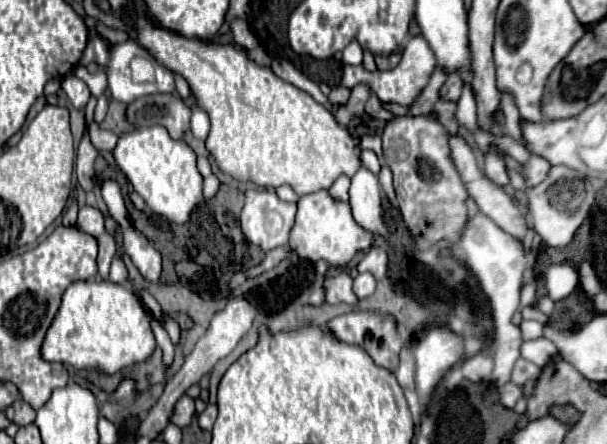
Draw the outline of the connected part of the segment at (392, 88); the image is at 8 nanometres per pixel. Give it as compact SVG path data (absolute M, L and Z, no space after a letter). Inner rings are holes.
M422 35L418 37L410 37L408 43L406 43L406 49L402 51L402 59L400 63L390 69L390 71L366 71L362 65L358 67L350 67L346 65L344 71L342 71L342 79L340 79L340 85L342 87L352 88L358 84L368 85L370 91L374 95L378 95L380 101L388 101L388 103L398 103L398 105L410 105L418 95L420 91L428 85L428 79L432 75L432 71L436 69L436 61L434 61L434 53L432 49L428 47L426 39Z

